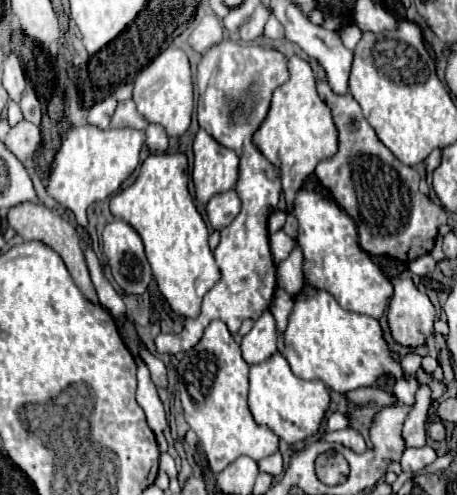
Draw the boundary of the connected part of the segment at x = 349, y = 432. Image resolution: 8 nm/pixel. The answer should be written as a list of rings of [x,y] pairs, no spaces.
[[[345,428],[345,430],[339,430],[339,432],[327,432],[325,440],[343,444],[343,446],[351,448],[353,452],[365,452],[367,450],[367,444],[365,444],[363,436],[353,428]]]

